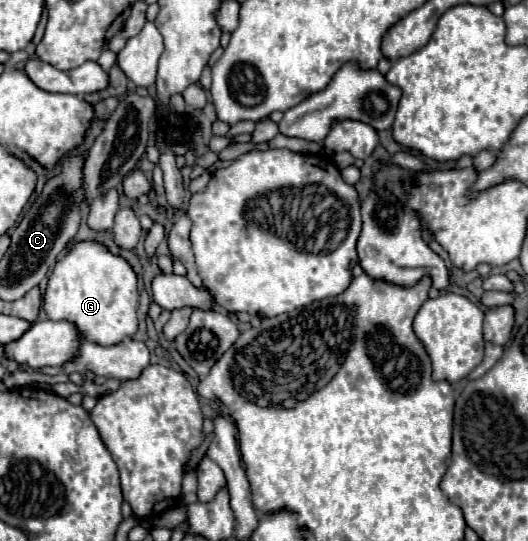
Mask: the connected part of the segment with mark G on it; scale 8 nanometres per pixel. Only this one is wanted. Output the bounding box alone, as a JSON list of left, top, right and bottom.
[43,240,137,346]

